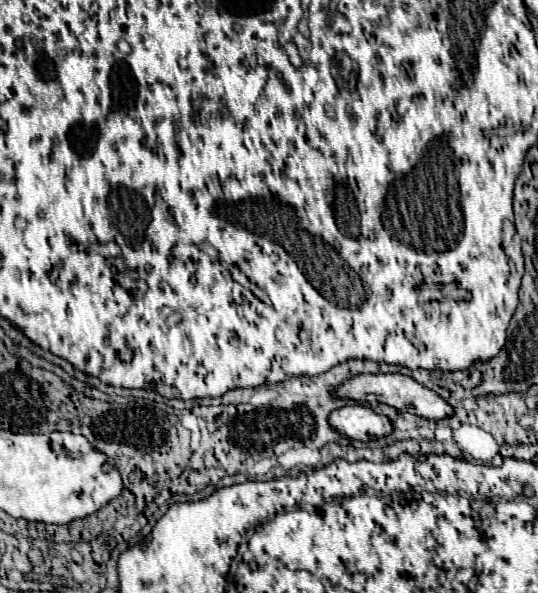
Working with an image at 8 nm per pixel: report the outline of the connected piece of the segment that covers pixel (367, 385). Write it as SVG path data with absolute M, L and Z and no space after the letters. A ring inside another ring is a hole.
M400 373L356 375L354 379L346 379L346 383L342 383L342 387L334 387L334 395L338 395L338 399L352 399L358 403L386 403L398 411L408 411L408 413L414 413L414 415L420 415L426 419L444 419L444 417L452 415L452 407L440 395L422 387L412 377L406 377Z

